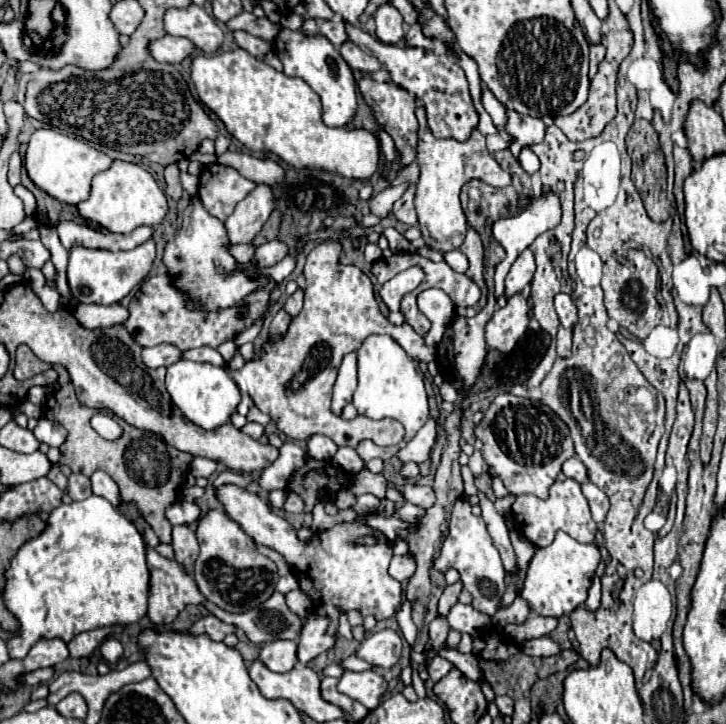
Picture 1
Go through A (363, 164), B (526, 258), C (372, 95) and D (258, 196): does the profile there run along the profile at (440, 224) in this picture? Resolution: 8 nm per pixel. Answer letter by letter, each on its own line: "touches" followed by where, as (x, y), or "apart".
A: apart
B: apart
C: touches (417, 131)
D: apart

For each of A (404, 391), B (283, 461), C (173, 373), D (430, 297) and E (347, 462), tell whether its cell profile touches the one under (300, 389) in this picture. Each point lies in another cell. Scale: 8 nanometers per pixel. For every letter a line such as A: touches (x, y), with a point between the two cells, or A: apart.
A: touches (380, 419)
B: touches (291, 440)
C: touches (235, 380)
D: touches (426, 344)
E: touches (347, 445)

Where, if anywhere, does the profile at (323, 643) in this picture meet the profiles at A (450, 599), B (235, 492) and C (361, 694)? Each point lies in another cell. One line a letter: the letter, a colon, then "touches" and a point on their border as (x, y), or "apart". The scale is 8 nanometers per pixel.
A: apart
B: touches (328, 623)
C: apart

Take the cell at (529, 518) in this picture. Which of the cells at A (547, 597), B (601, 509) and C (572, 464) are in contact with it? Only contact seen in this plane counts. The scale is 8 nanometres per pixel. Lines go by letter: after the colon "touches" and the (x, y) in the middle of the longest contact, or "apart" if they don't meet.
A: touches (569, 535)
B: touches (588, 504)
C: touches (574, 479)

